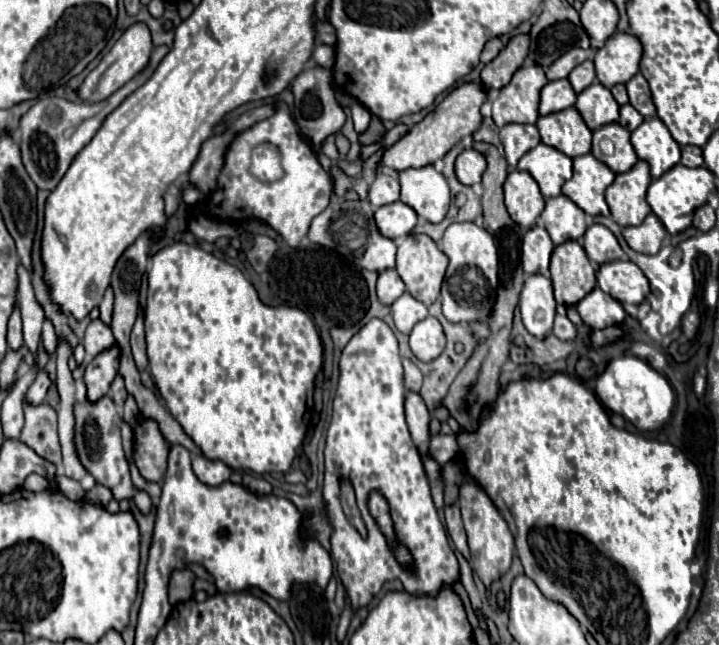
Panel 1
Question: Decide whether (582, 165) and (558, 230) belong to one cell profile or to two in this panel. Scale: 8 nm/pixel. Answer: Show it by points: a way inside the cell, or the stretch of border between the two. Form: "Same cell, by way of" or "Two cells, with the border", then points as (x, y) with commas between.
Two cells, with the border (562, 193), (567, 198), (573, 200), (588, 216)

